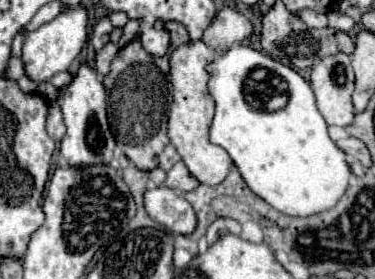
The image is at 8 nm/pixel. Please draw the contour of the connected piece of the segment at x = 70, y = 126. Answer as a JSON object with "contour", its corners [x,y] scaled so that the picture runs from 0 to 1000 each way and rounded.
{"contour":[[[229,226],[213,233],[192,297],[165,326],[160,384],[176,441],[176,484],[160,505],[160,563],[181,599],[224,599],[224,591],[288,591],[299,577],[299,534],[309,520],[288,419],[283,419],[283,319],[267,297],[267,276]]]}

